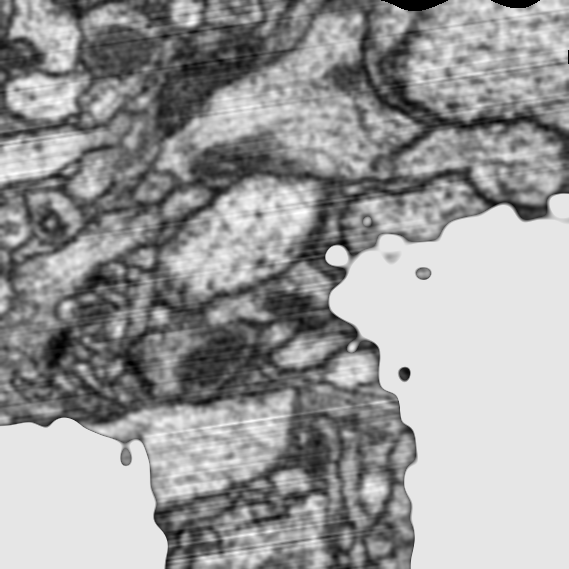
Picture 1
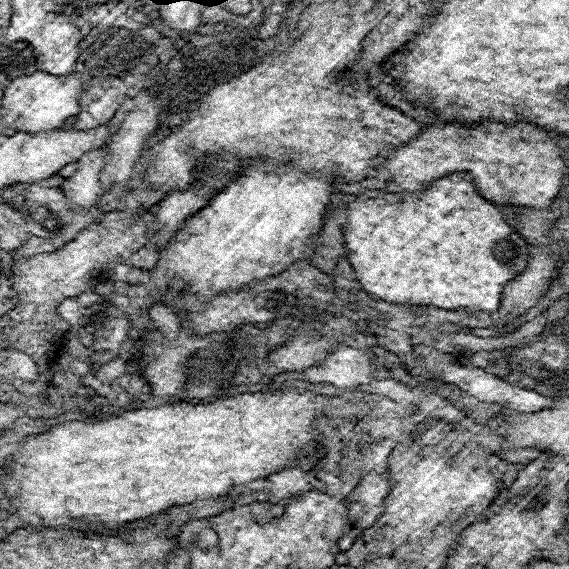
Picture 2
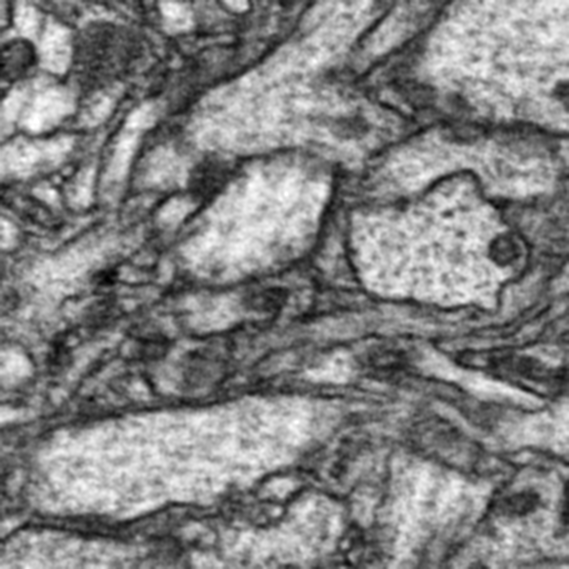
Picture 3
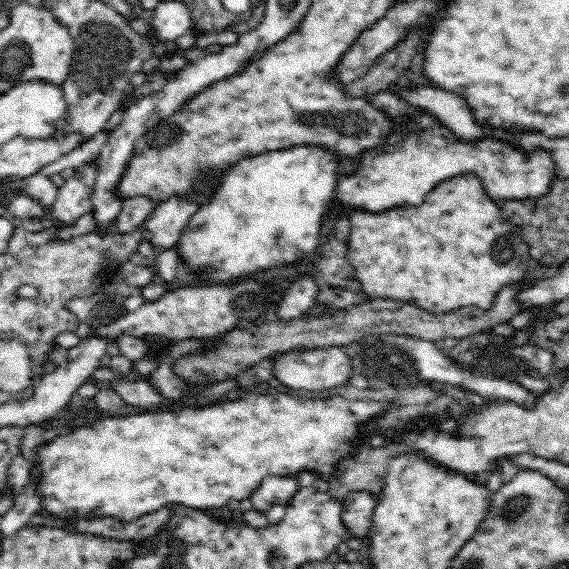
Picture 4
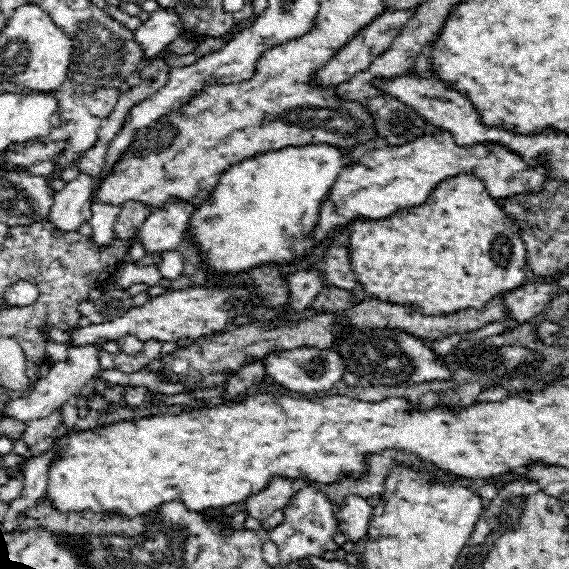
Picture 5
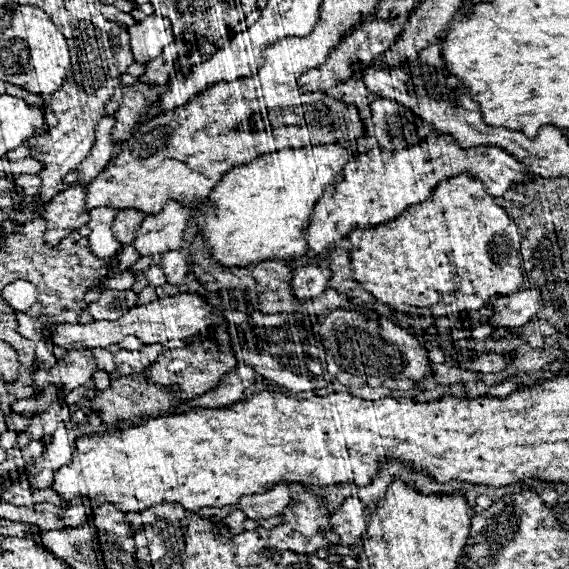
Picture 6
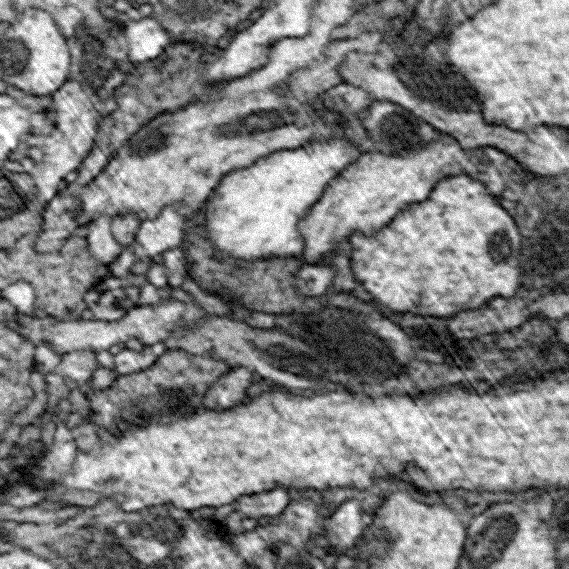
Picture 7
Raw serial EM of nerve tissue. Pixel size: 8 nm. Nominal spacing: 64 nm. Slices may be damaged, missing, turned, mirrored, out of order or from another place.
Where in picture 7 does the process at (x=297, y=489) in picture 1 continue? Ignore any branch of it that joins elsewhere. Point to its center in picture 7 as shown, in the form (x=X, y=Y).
(x=264, y=505)

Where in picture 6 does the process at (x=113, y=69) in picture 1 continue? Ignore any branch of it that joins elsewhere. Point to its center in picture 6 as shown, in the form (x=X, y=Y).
(x=101, y=52)

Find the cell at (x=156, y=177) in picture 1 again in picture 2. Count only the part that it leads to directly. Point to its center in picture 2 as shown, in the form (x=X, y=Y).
(x=148, y=196)

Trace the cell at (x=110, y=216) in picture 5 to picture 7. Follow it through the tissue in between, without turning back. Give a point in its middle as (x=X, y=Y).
(x=101, y=245)

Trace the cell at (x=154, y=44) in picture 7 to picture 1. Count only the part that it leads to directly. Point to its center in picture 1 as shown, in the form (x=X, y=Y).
(x=188, y=12)

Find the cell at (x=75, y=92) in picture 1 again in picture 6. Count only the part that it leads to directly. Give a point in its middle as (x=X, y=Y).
(x=6, y=124)

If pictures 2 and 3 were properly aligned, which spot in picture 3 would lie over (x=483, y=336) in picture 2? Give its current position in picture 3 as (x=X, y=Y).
(x=483, y=336)

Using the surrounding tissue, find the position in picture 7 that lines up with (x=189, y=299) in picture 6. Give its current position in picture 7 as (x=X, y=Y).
(x=189, y=299)

